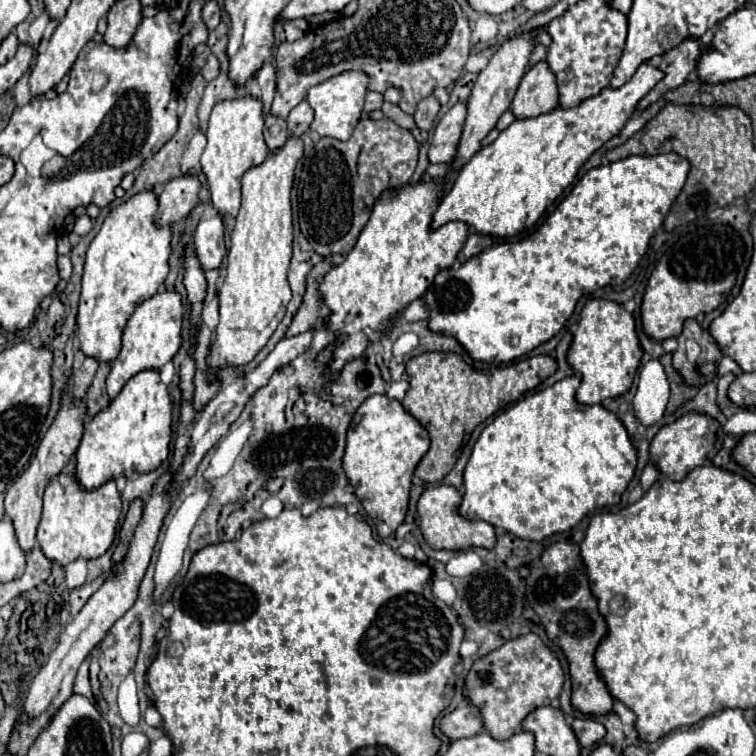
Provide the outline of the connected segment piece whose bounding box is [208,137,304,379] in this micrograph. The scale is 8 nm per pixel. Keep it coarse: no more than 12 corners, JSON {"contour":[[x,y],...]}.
{"contour":[[288,137],[242,175],[210,379],[266,345],[292,297]]}

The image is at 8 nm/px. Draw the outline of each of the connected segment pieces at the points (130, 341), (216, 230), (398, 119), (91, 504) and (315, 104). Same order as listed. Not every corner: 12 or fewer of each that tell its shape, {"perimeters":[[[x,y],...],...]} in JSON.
{"perimeters":[[[158,291],[130,317],[106,389],[114,399],[182,345],[178,291]],[[220,215],[200,219],[194,247],[202,269],[226,255]],[[384,103],[382,113],[404,129],[416,127],[414,117],[394,103]],[[50,479],[38,543],[68,565],[108,551],[122,511],[116,481]],[[344,71],[314,85],[312,129],[348,141],[362,117],[368,77]]]}

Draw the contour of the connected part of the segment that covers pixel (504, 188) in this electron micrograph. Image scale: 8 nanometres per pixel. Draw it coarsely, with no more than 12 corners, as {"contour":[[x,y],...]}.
{"contour":[[664,77],[516,119],[458,171],[432,227],[512,237]]}

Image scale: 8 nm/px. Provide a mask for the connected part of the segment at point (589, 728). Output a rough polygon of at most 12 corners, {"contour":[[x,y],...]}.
{"contour":[[574,719],[570,727],[582,747],[594,747],[606,735],[592,719]]}

